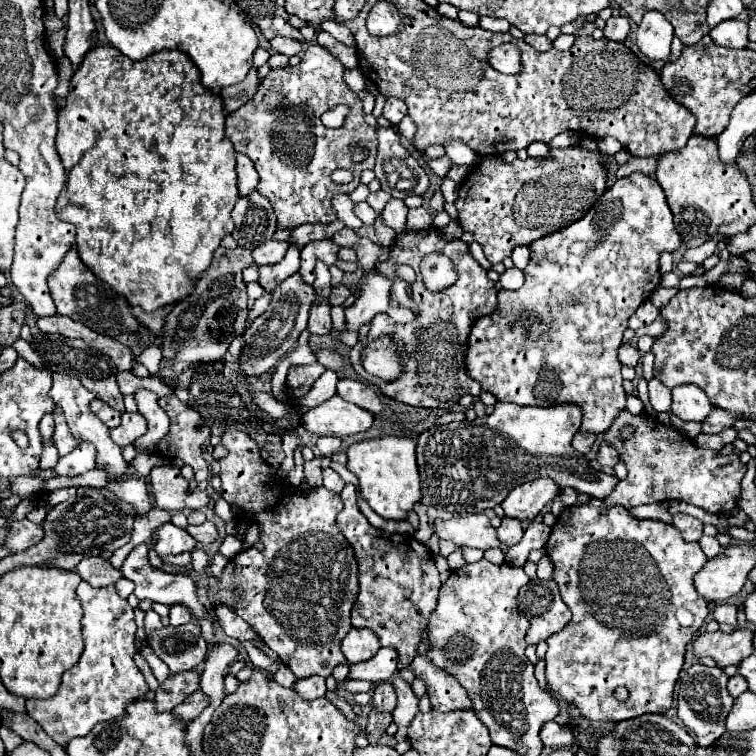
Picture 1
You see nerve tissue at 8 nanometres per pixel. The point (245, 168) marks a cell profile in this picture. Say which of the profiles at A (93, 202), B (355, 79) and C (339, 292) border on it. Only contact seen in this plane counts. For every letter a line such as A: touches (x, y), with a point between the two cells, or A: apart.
A: touches (237, 175)
B: apart
C: apart

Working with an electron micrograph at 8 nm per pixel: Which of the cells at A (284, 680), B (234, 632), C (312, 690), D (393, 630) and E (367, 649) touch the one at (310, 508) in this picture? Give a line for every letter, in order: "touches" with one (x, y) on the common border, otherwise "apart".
A: touches (290, 669)
B: touches (238, 616)
C: touches (312, 676)
D: touches (354, 557)
E: touches (340, 646)

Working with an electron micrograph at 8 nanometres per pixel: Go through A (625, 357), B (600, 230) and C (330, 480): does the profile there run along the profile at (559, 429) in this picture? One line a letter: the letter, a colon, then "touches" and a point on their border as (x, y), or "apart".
A: apart
B: touches (547, 406)
C: apart

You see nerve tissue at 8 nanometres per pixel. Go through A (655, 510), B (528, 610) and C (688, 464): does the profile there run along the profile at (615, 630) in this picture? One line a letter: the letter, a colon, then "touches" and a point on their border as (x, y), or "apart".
A: touches (648, 518)
B: touches (566, 606)
C: touches (618, 505)

